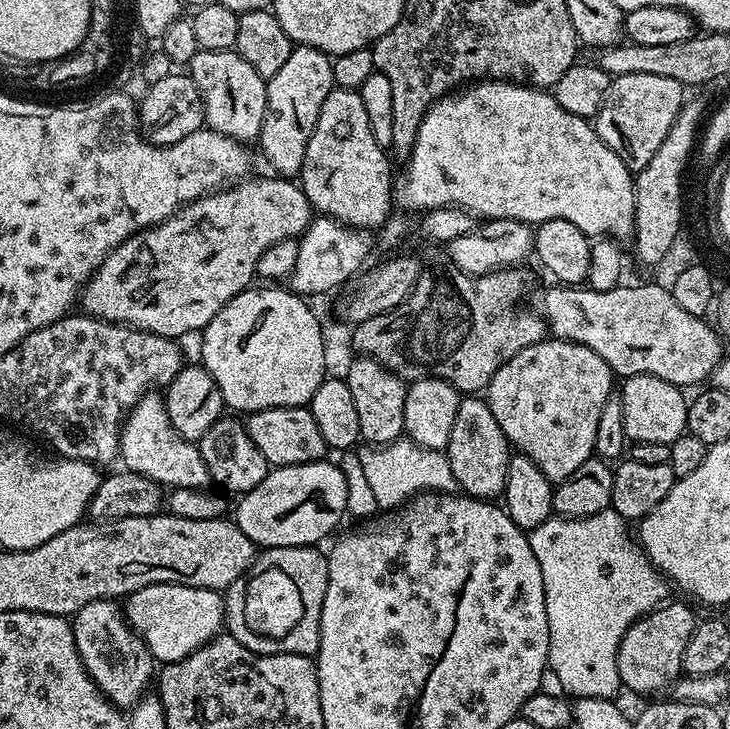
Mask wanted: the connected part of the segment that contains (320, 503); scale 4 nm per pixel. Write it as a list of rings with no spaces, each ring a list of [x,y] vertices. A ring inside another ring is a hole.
[[[327,459],[315,460],[309,464],[302,465],[286,465],[284,467],[273,467],[266,478],[262,478],[262,482],[258,482],[258,486],[254,486],[254,490],[243,493],[239,497],[240,505],[236,508],[236,516],[234,522],[242,530],[242,534],[246,534],[246,538],[250,538],[253,544],[259,546],[261,549],[265,548],[281,548],[282,546],[302,546],[303,544],[309,546],[319,545],[319,540],[324,540],[336,527],[340,524],[340,519],[345,519],[348,507],[346,506],[345,496],[345,478],[340,467],[334,462],[329,462]]]

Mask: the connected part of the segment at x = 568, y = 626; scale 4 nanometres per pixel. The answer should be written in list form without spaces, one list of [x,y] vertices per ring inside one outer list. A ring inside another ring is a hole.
[[[612,507],[602,510],[598,514],[590,514],[582,518],[549,518],[542,522],[542,526],[531,529],[527,533],[530,542],[530,550],[534,550],[534,558],[538,558],[538,566],[542,566],[542,586],[546,594],[546,618],[550,622],[550,650],[548,651],[548,668],[556,675],[556,680],[560,683],[559,691],[572,698],[602,698],[603,700],[612,700],[616,698],[619,692],[622,692],[620,675],[618,674],[618,646],[630,630],[630,626],[641,620],[643,616],[653,612],[655,608],[661,607],[669,599],[668,588],[669,581],[655,568],[650,562],[650,558],[641,549],[639,543],[628,533],[630,528],[629,521],[624,520]]]

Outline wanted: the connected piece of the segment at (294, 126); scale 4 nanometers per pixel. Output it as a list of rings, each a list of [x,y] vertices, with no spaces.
[[[301,44],[293,47],[290,58],[286,58],[278,74],[274,74],[266,83],[266,114],[260,127],[258,145],[277,177],[296,178],[300,174],[310,134],[314,134],[322,102],[326,102],[334,87],[332,61],[328,53]]]

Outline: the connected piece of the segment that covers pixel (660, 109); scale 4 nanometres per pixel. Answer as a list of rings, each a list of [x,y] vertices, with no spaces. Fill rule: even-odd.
[[[622,74],[612,77],[612,84],[606,90],[602,106],[594,117],[598,138],[629,170],[644,168],[654,158],[658,146],[666,142],[670,126],[686,103],[685,85],[674,82],[674,78],[661,78],[659,74]]]

